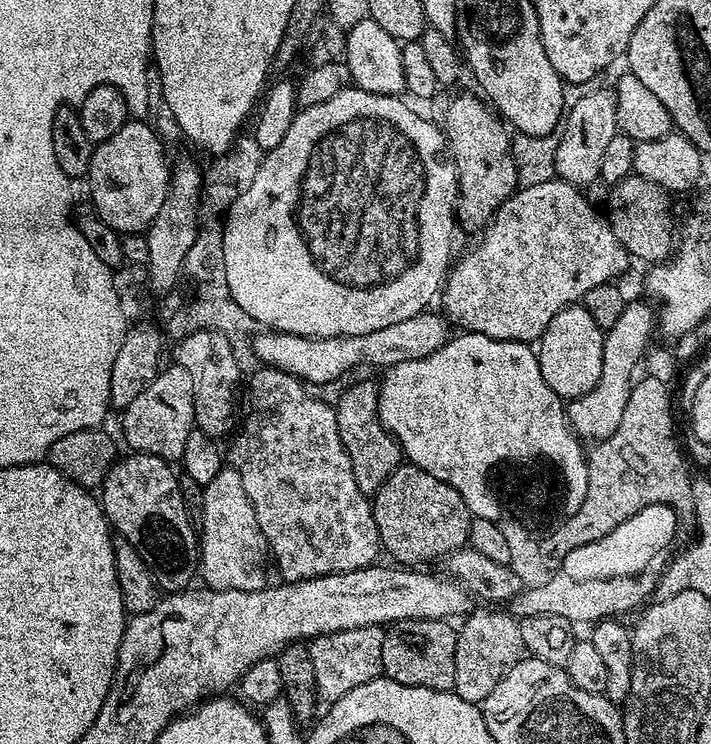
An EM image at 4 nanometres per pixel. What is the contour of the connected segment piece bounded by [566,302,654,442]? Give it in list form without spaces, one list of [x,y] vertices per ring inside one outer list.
[[[632,302],[625,303],[624,309],[622,310],[622,314],[618,318],[618,322],[614,322],[614,326],[607,331],[604,332],[604,349],[602,350],[602,370],[600,371],[600,377],[594,382],[594,386],[591,388],[589,392],[586,394],[582,394],[581,396],[577,396],[575,398],[569,399],[566,404],[566,419],[568,421],[569,428],[572,429],[573,432],[576,433],[577,437],[581,441],[589,442],[588,440],[592,440],[591,442],[599,442],[601,440],[605,440],[606,438],[610,438],[610,434],[614,434],[614,430],[618,430],[618,422],[622,422],[622,410],[626,410],[626,402],[630,398],[630,394],[632,393],[632,386],[634,383],[634,377],[632,375],[635,374],[636,368],[638,372],[638,365],[641,363],[642,357],[645,355],[647,344],[649,343],[648,334],[653,332],[654,330],[654,312],[647,308],[649,305],[647,303],[644,304],[632,304]]]

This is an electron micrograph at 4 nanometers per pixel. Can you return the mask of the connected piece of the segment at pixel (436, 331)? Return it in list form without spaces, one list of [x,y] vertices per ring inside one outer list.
[[[422,310],[406,322],[394,322],[390,326],[382,326],[382,330],[374,330],[361,336],[318,338],[264,330],[253,342],[252,348],[261,360],[261,365],[285,372],[288,376],[295,376],[305,385],[332,384],[339,376],[346,375],[351,368],[356,368],[359,364],[378,364],[378,368],[383,370],[392,368],[398,362],[410,362],[434,354],[450,339],[449,321],[443,315],[440,316]]]

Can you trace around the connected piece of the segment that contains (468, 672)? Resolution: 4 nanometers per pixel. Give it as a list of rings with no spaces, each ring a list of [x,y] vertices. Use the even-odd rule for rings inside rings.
[[[502,610],[490,611],[494,612],[474,613],[475,611],[473,611],[463,621],[465,624],[459,625],[456,633],[456,649],[454,650],[454,682],[456,687],[454,691],[456,695],[461,696],[466,702],[477,706],[483,705],[484,699],[490,694],[490,690],[494,690],[494,686],[498,686],[500,679],[525,655],[520,620],[507,611],[504,611],[505,613],[498,612]]]

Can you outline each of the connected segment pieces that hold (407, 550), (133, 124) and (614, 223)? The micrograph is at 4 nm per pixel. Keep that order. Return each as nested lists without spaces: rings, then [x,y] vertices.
[[[404,462],[393,467],[388,476],[377,487],[371,501],[372,513],[376,529],[380,535],[380,543],[385,553],[393,556],[400,566],[428,566],[431,560],[443,561],[458,549],[468,544],[468,531],[473,522],[473,515],[468,511],[466,502],[458,490],[454,490],[446,482],[434,478],[434,474],[426,474],[418,466]]]
[[[132,118],[129,119],[127,124],[121,126],[109,140],[103,141],[102,148],[105,148],[104,156],[100,153],[100,150],[93,151],[92,164],[88,167],[88,174],[86,177],[86,183],[92,187],[92,204],[94,207],[95,215],[99,216],[100,220],[104,224],[109,224],[111,228],[121,234],[144,234],[147,233],[148,227],[154,222],[154,218],[158,218],[158,214],[162,210],[164,205],[164,199],[168,196],[168,185],[170,183],[170,163],[164,157],[164,144],[156,137],[156,132],[148,124],[143,124],[143,119]]]
[[[635,174],[620,180],[608,196],[606,219],[611,224],[617,242],[629,257],[637,256],[648,262],[664,262],[673,255],[672,216],[668,213],[669,197],[656,185]]]

